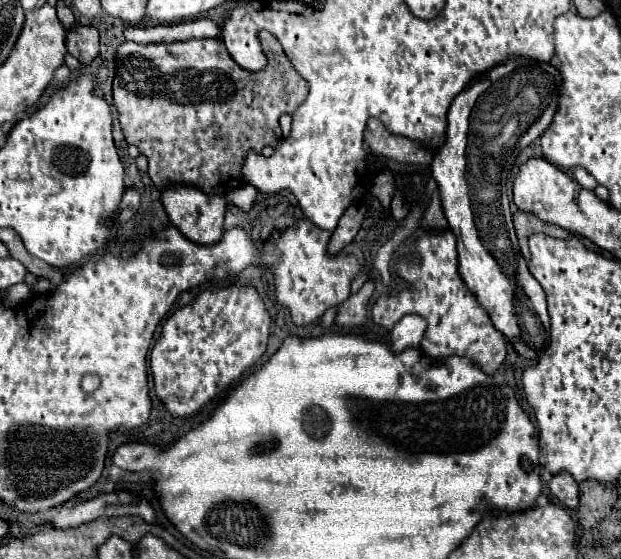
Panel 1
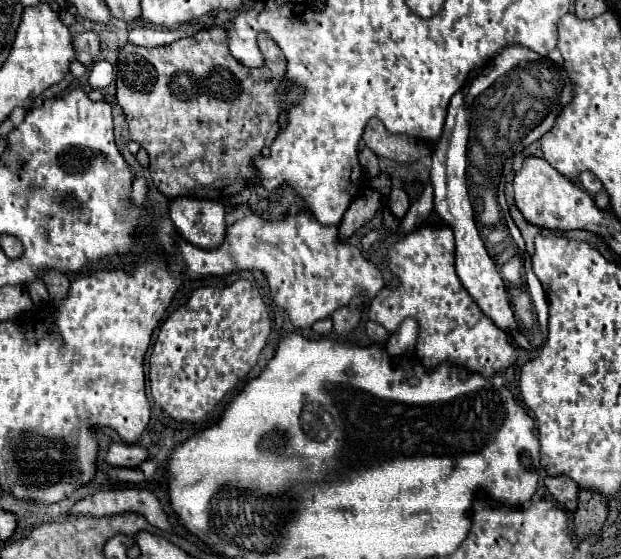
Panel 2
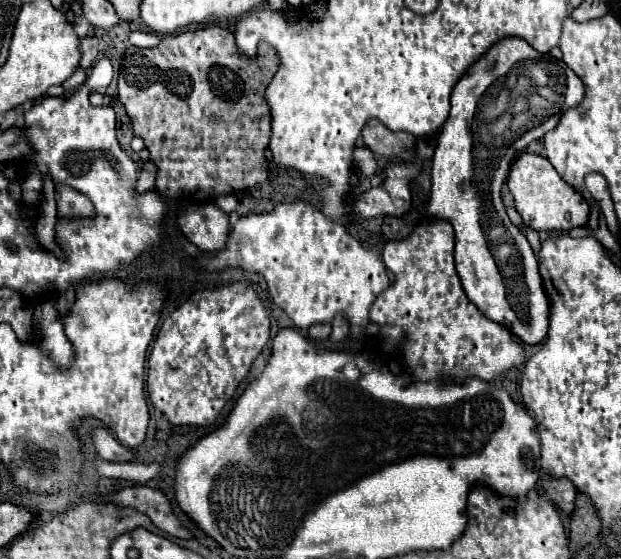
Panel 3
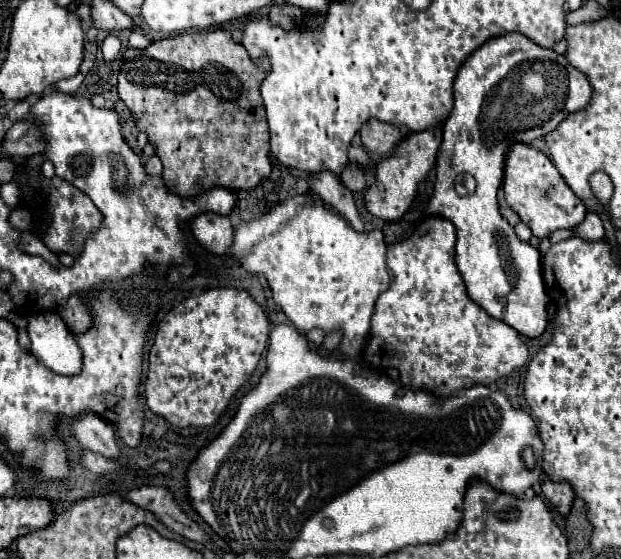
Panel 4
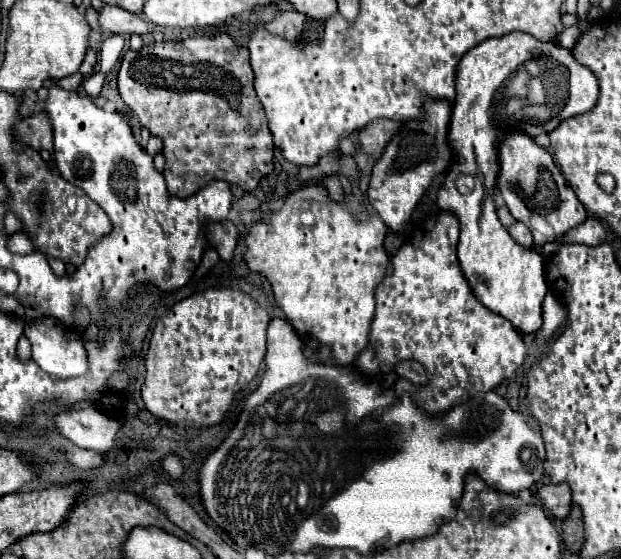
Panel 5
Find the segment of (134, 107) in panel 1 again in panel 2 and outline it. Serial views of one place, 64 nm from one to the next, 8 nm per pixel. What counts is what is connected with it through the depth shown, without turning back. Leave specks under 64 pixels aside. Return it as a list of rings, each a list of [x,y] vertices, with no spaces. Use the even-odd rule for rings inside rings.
[[[210,28],[210,30],[202,30],[190,38],[178,40],[174,44],[168,46],[158,46],[158,48],[142,48],[142,46],[134,46],[134,44],[126,44],[120,54],[118,54],[118,72],[116,72],[116,102],[120,104],[122,112],[126,114],[126,122],[128,122],[128,130],[130,130],[130,140],[138,142],[150,156],[150,176],[154,180],[154,186],[168,198],[176,198],[176,196],[194,196],[194,198],[204,198],[204,200],[222,200],[222,198],[232,198],[234,194],[238,194],[242,188],[252,186],[254,184],[254,168],[252,168],[252,160],[256,156],[260,156],[264,146],[270,146],[276,136],[280,134],[280,126],[278,126],[278,116],[292,104],[298,102],[302,98],[302,90],[290,90],[288,96],[284,100],[278,98],[278,84],[282,80],[282,76],[286,74],[286,58],[282,54],[282,50],[276,46],[276,42],[270,40],[270,52],[266,52],[266,64],[262,68],[246,68],[242,66],[228,50],[228,32],[224,28]]]

